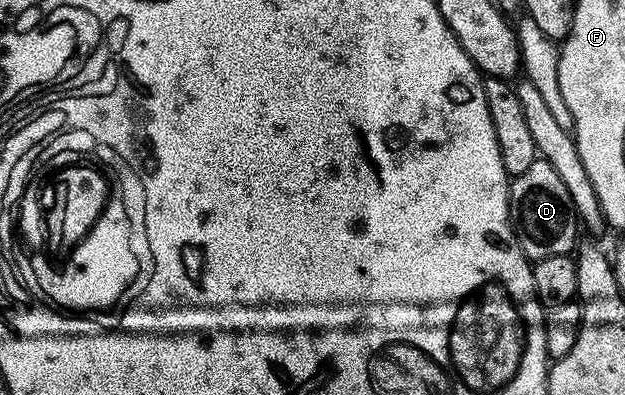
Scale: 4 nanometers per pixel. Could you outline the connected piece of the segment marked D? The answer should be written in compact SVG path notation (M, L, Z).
M541 158L534 160L524 174L510 180L510 222L523 254L531 261L552 254L573 253L580 240L580 221L572 206L568 186L560 182L560 174Z

